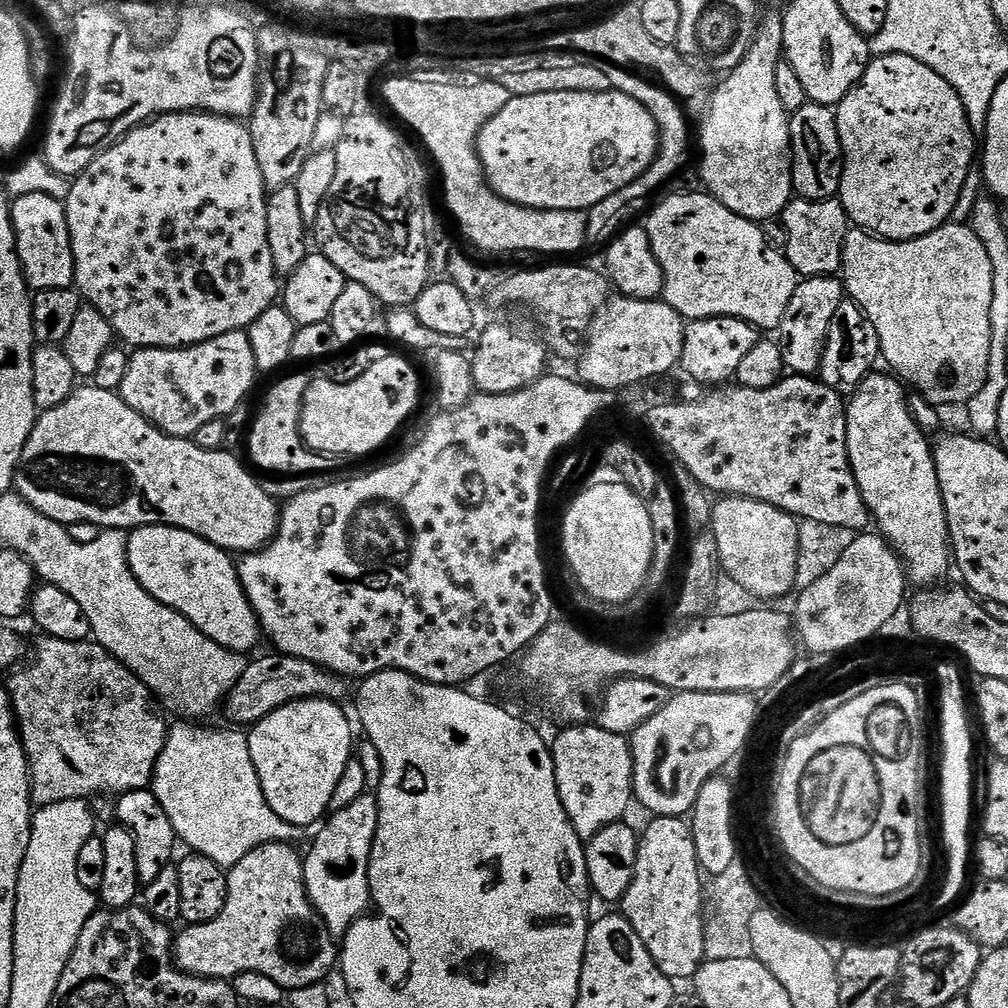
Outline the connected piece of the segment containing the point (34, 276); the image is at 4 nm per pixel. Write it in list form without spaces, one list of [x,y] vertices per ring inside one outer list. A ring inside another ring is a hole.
[[[26,194],[15,197],[11,205],[16,253],[29,289],[41,292],[51,288],[73,287],[76,282],[76,267],[63,203],[46,194]]]

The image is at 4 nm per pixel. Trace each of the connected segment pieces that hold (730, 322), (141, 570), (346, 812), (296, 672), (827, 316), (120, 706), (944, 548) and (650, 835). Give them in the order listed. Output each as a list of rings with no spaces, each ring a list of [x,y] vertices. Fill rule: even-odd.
[[[715,316],[709,320],[694,320],[685,327],[684,345],[679,367],[700,386],[724,386],[735,377],[738,365],[746,353],[762,339],[753,324],[729,316]]]
[[[148,524],[145,528],[134,528],[128,537],[128,561],[134,578],[138,578],[151,596],[158,598],[162,606],[170,606],[182,614],[199,632],[206,634],[206,638],[218,642],[218,646],[248,654],[262,640],[260,623],[246,598],[237,561],[218,546],[206,542],[206,538],[198,538],[198,534],[190,534],[169,524]]]
[[[375,795],[354,798],[350,806],[331,813],[319,825],[320,833],[312,849],[304,856],[304,885],[308,897],[322,922],[326,922],[326,930],[330,930],[334,938],[343,938],[350,926],[354,926],[354,922],[369,911],[370,854],[378,830],[379,813],[380,802]]]
[[[271,654],[261,660],[252,660],[248,669],[238,678],[232,691],[226,697],[228,716],[233,720],[233,725],[251,726],[262,718],[274,714],[282,706],[295,700],[334,700],[344,702],[348,696],[349,681],[335,672],[326,670],[314,662],[306,662],[302,658]]]
[[[835,275],[810,276],[797,283],[794,298],[790,298],[790,306],[786,306],[786,314],[778,329],[778,343],[784,367],[789,373],[811,377],[819,373],[824,343],[830,334],[830,322],[834,322],[834,313],[844,299],[844,285]]]
[[[41,635],[36,644],[36,661],[25,663],[19,670],[13,671],[6,681],[8,696],[12,699],[12,711],[16,713],[16,727],[20,729],[20,740],[24,744],[24,752],[28,756],[28,774],[32,781],[33,805],[45,808],[54,802],[67,800],[88,800],[105,794],[123,794],[136,792],[139,788],[148,788],[152,783],[152,775],[156,772],[156,763],[168,740],[169,721],[166,722],[165,713],[158,707],[158,701],[152,691],[129,670],[122,662],[118,662],[108,651],[95,642],[79,640],[66,642],[53,636]]]
[[[881,370],[873,371],[871,376],[867,376],[866,379],[856,387],[856,391],[851,393],[850,399],[847,401],[848,421],[846,422],[846,438],[848,439],[848,461],[852,467],[854,478],[858,482],[858,490],[862,494],[862,498],[868,507],[871,519],[874,521],[874,524],[877,524],[875,527],[878,529],[879,535],[883,536],[884,539],[891,544],[892,548],[899,554],[900,559],[904,561],[906,565],[906,575],[909,581],[911,581],[913,585],[924,584],[920,586],[936,586],[941,583],[939,580],[947,574],[948,568],[950,572],[954,564],[954,557],[952,554],[952,539],[947,532],[948,519],[946,518],[946,506],[942,502],[942,490],[938,482],[938,470],[936,469],[934,448],[930,443],[929,437],[915,424],[915,418],[911,416],[911,412],[908,409],[908,399],[910,396],[906,391],[905,385],[901,383],[895,375],[889,374],[887,371],[884,371],[885,373],[880,371]]]
[[[657,816],[649,819],[644,832],[639,833],[638,862],[634,862],[634,882],[626,890],[624,899],[618,908],[634,926],[634,934],[642,938],[642,946],[650,950],[650,958],[673,982],[691,981],[696,971],[705,961],[704,956],[704,920],[703,920],[703,879],[702,869],[692,837],[692,826],[687,819],[679,816]]]

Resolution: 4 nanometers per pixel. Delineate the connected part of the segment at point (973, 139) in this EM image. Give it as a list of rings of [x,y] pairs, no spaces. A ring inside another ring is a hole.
[[[897,52],[889,56],[869,59],[868,68],[862,74],[862,78],[850,90],[850,94],[846,94],[846,98],[842,98],[840,103],[835,105],[834,111],[838,122],[838,138],[842,142],[844,155],[844,169],[838,199],[849,221],[857,229],[870,232],[882,240],[913,240],[938,230],[943,224],[952,220],[952,211],[962,194],[962,186],[966,186],[966,178],[974,170],[978,160],[978,136],[970,126],[968,115],[962,106],[962,98],[958,98],[954,86],[950,86],[950,82],[946,82],[942,74],[934,74],[934,70],[930,70],[930,66],[922,66],[918,58],[910,58],[906,54]]]

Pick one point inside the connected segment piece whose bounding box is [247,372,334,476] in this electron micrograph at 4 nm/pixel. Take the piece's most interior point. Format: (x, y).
(274, 443)

